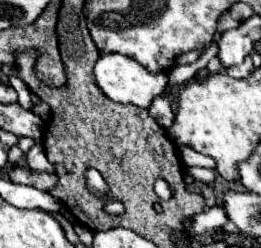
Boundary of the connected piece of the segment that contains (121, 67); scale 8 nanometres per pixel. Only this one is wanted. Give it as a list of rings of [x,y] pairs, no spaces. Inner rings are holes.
[[[105,53],[99,57],[99,61],[95,63],[95,79],[97,85],[101,87],[101,91],[117,101],[117,103],[133,103],[137,107],[149,109],[151,103],[163,95],[165,87],[167,87],[167,73],[157,71],[157,73],[149,73],[149,69],[145,69],[139,61],[133,61],[133,57],[125,57],[121,53]]]

